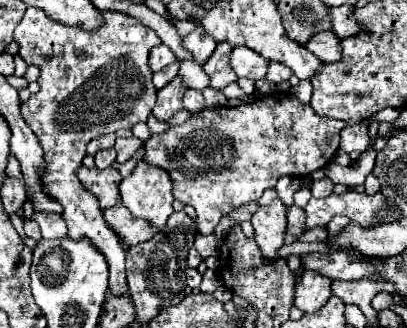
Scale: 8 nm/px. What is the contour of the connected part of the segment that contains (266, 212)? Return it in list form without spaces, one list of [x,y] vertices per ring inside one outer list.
[[[274,199],[266,207],[258,207],[252,215],[254,241],[258,243],[266,263],[278,259],[278,249],[284,245],[286,235],[286,205],[280,199]]]

